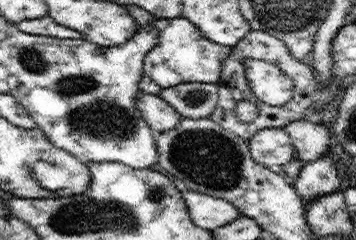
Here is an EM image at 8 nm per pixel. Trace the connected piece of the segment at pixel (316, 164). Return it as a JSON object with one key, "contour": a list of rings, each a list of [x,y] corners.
{"contour":[[[330,150],[315,161],[305,163],[295,179],[298,195],[307,206],[312,199],[336,190],[340,186],[340,176],[336,171],[336,162],[331,158]]]}

